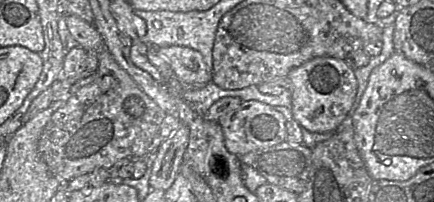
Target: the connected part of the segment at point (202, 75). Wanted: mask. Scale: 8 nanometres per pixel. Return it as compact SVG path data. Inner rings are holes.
M183 46L152 48L156 48L159 56L168 62L174 75L183 83L211 82L212 69L199 51Z

